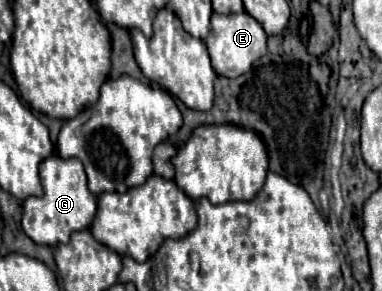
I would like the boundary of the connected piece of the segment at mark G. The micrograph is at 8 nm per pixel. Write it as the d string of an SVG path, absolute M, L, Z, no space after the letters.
M52 156L40 166L40 180L44 194L40 198L26 198L22 208L22 230L36 244L58 246L70 240L72 232L86 230L96 216L96 196L88 190L88 180L84 166L78 158L62 160L60 156Z

